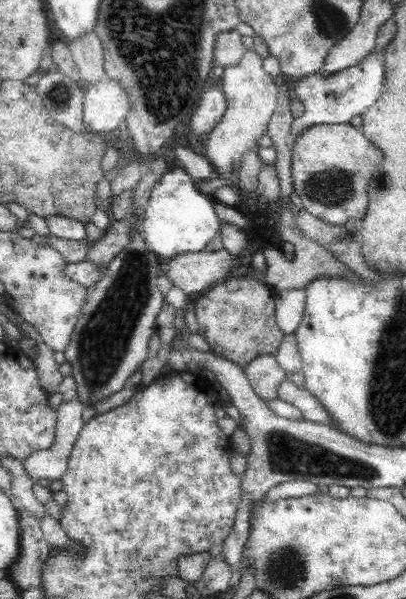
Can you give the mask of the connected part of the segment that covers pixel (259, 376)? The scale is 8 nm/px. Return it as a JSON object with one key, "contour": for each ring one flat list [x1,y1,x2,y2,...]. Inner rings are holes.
{"contour":[[259,355,244,368,244,374,253,387,257,397,263,401,278,399,278,389,286,380,286,373,276,362,276,357,271,355]]}

